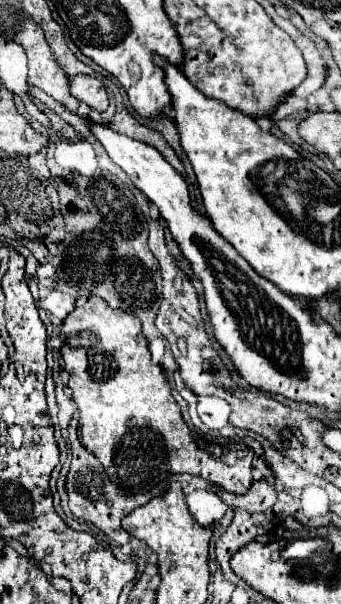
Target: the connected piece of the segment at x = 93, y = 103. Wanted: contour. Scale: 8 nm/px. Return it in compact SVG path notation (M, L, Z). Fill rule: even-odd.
M77 75L71 81L71 95L77 101L87 103L91 109L105 111L109 105L109 95L105 91L105 85L101 79L91 77L91 75Z

